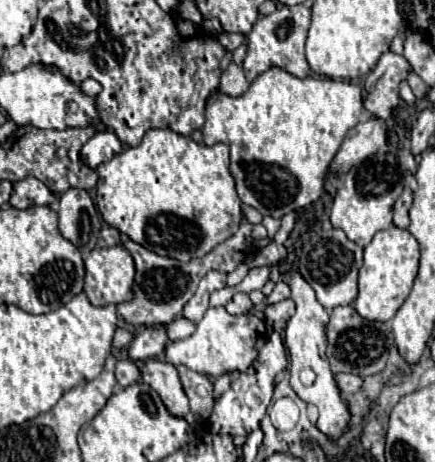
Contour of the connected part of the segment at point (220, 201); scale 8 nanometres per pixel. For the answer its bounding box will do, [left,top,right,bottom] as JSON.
[95,128,241,262]

